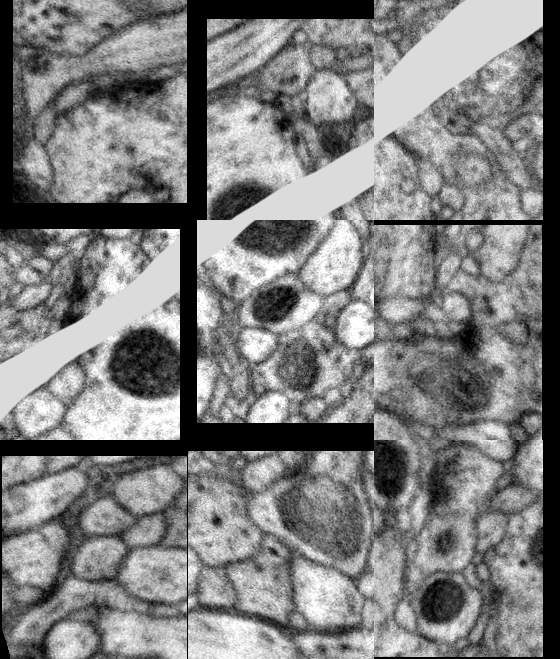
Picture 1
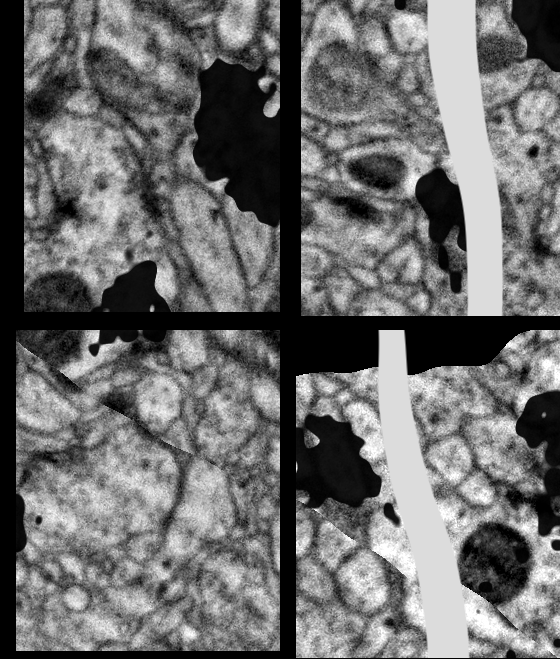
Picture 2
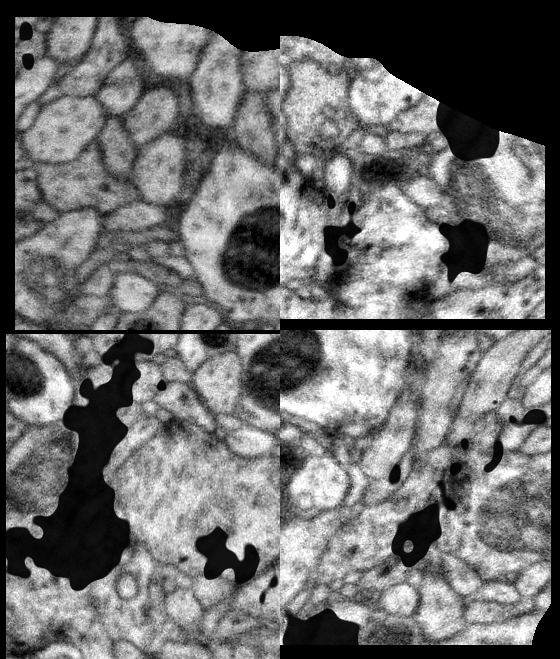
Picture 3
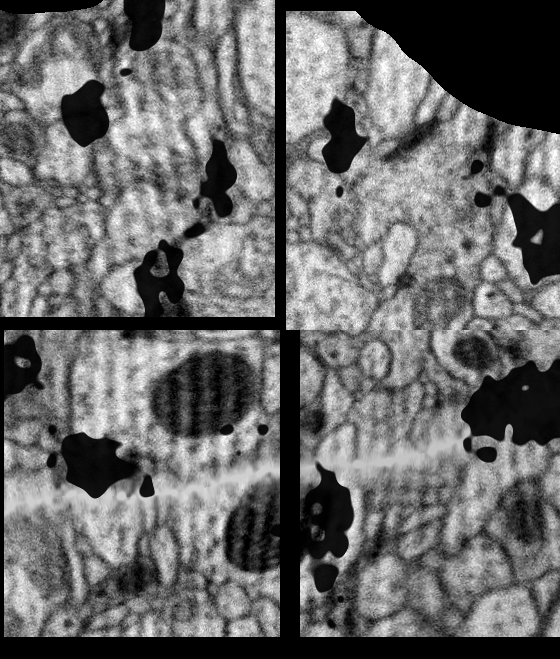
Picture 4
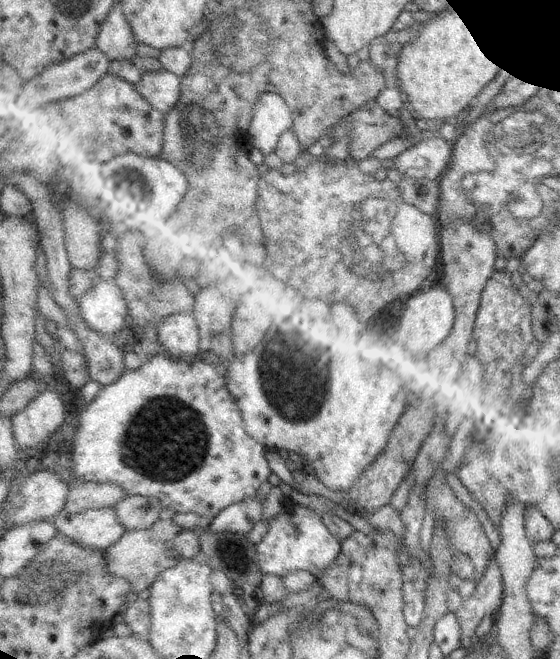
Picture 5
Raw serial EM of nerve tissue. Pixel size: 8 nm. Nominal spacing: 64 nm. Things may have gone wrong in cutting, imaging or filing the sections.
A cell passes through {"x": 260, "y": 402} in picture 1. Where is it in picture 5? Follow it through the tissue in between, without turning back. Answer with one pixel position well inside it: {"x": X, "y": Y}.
{"x": 104, "y": 311}

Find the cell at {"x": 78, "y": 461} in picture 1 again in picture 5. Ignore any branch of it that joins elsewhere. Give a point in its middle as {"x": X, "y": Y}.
{"x": 84, "y": 497}

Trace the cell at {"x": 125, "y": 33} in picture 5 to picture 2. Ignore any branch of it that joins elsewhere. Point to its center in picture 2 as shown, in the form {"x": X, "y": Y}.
{"x": 342, "y": 290}

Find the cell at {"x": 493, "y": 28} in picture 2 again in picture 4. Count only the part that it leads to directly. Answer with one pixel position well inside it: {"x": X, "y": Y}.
{"x": 381, "y": 417}

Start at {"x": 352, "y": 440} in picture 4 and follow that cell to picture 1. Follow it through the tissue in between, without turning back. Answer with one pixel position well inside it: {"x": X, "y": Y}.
{"x": 256, "y": 344}

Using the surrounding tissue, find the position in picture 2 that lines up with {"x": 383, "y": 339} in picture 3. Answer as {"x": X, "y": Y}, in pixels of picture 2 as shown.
{"x": 130, "y": 240}

